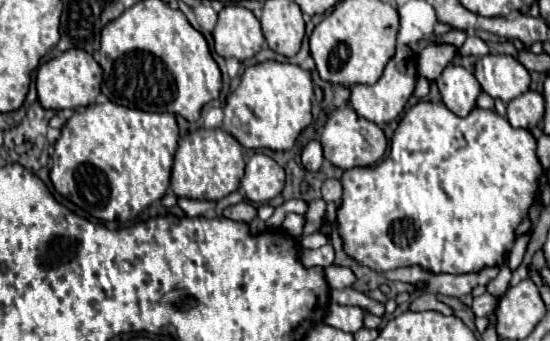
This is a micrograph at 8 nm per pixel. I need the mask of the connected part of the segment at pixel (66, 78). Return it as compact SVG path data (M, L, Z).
M79 48L67 50L61 56L45 62L37 70L37 96L43 108L51 110L65 110L65 108L85 108L89 104L95 104L95 98L99 96L99 86L103 80L103 70L95 62L95 58Z

